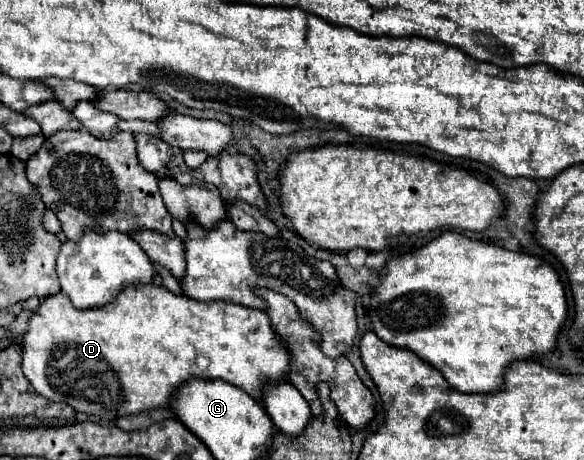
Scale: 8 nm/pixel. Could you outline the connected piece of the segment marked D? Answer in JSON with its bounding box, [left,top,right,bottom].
[20,284,290,424]

